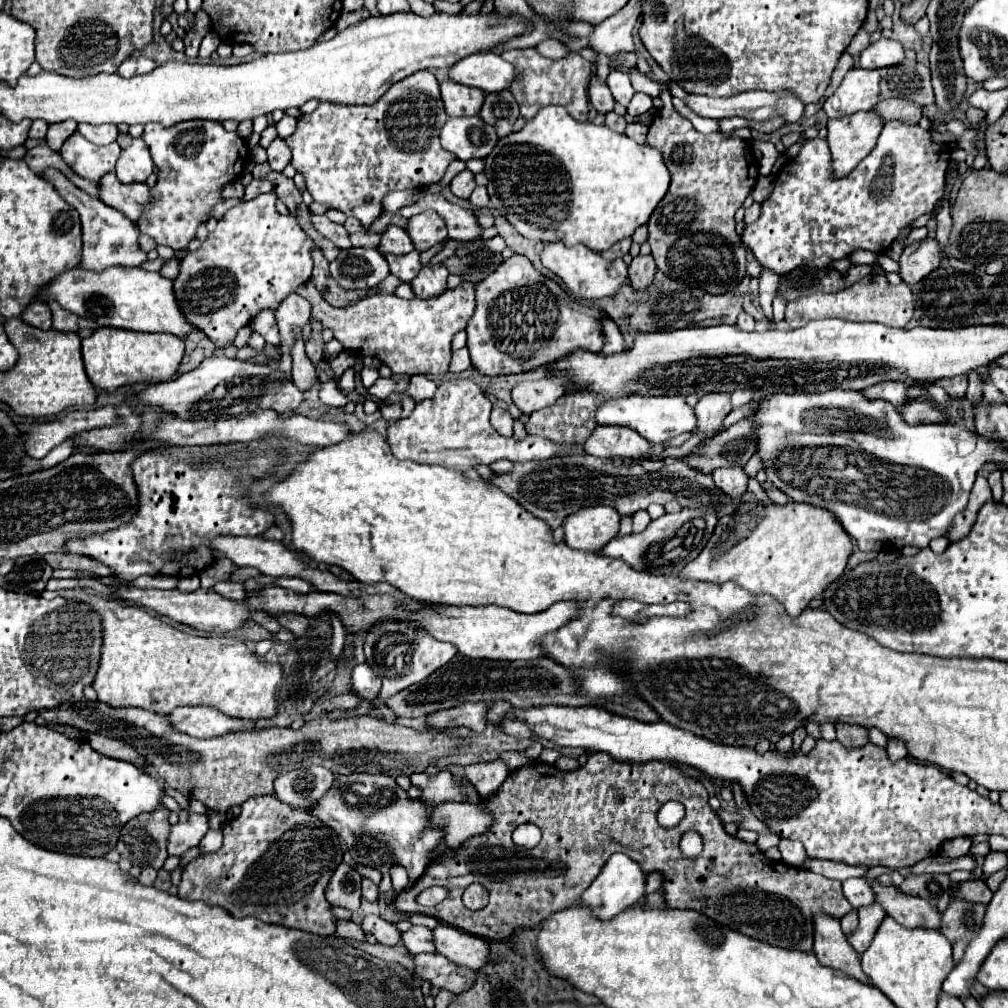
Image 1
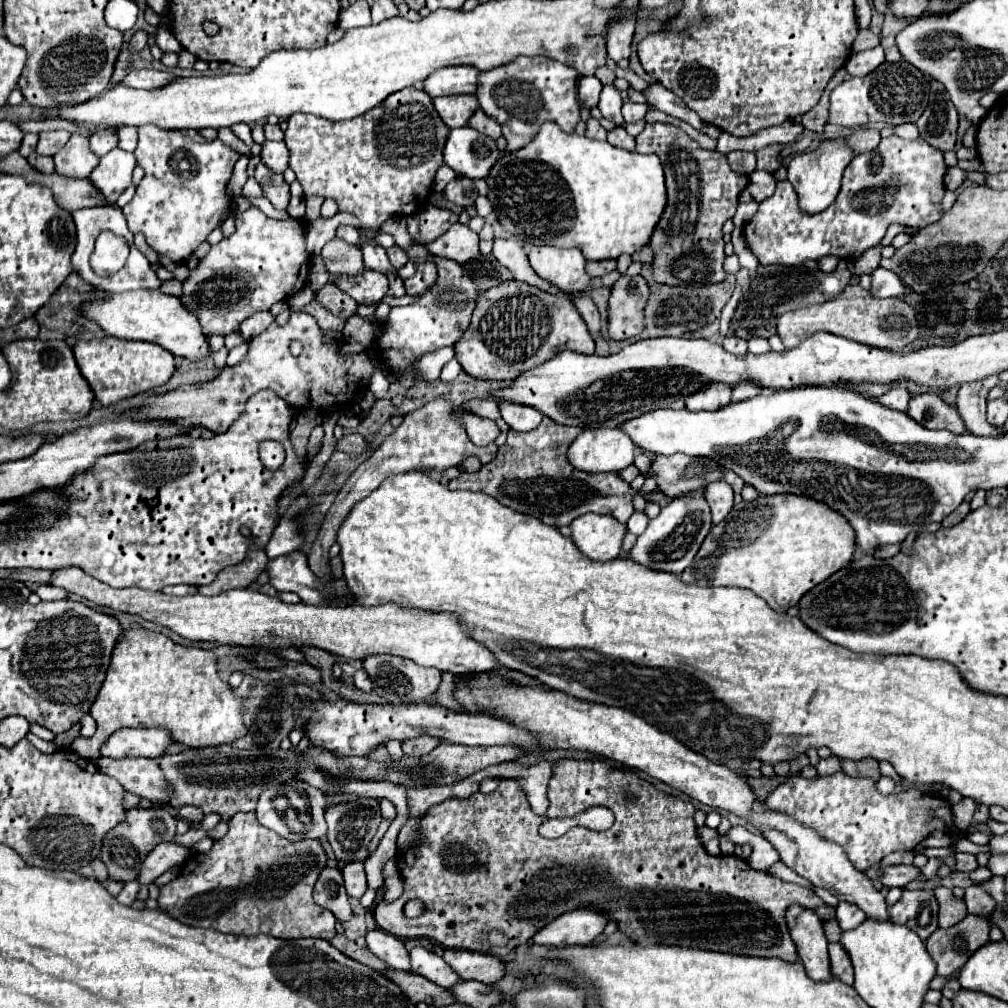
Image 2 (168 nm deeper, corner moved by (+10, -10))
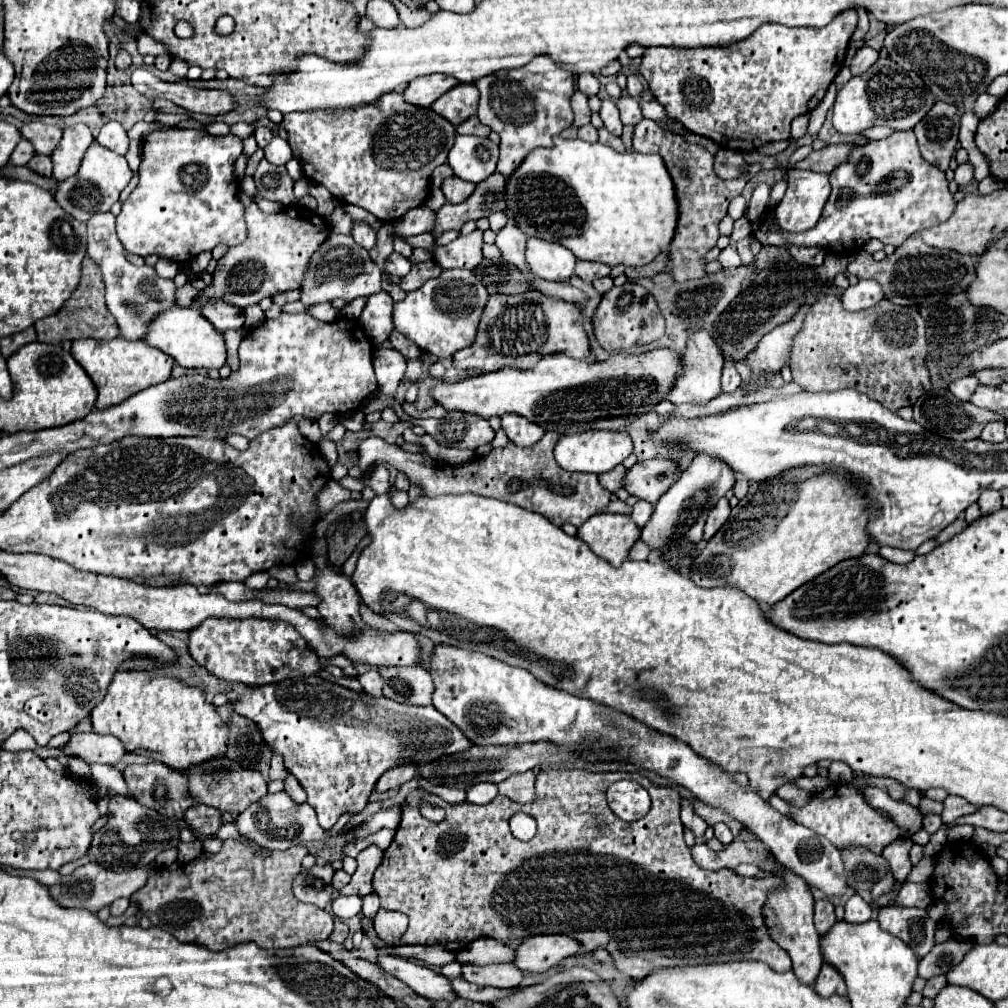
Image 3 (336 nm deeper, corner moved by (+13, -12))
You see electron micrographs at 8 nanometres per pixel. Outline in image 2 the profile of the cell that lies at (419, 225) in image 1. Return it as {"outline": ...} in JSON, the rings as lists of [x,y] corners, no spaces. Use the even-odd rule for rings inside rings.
{"outline":[[[428,205],[420,213],[420,241],[428,243],[442,233],[446,233],[454,223],[458,223],[458,215],[446,209],[438,209],[434,205]]]}

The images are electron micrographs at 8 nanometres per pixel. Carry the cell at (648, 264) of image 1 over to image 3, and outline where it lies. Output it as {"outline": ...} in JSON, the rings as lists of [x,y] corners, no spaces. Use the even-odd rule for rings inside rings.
{"outline":[[[627,281],[625,285],[613,287],[611,291],[607,291],[603,295],[603,301],[597,307],[595,317],[593,317],[595,337],[597,337],[599,345],[607,351],[623,351],[623,349],[633,347],[633,345],[651,343],[665,333],[665,321],[657,313],[659,313],[659,309],[657,309],[657,303],[655,303],[653,295],[643,285]],[[621,295],[631,295],[631,303],[629,303],[627,309],[619,309]]]}

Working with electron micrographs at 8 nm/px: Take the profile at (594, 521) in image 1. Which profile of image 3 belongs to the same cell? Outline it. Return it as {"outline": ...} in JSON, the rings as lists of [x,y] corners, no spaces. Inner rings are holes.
{"outline":[[[613,513],[593,515],[577,529],[577,537],[585,541],[597,557],[601,555],[613,567],[619,567],[627,559],[627,553],[639,539],[639,533],[641,529],[629,515]]]}

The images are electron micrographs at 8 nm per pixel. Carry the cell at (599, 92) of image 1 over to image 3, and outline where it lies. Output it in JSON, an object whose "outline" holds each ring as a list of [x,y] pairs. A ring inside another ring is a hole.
{"outline":[[[581,73],[577,79],[577,89],[587,97],[593,97],[599,93],[599,79],[591,73]]]}

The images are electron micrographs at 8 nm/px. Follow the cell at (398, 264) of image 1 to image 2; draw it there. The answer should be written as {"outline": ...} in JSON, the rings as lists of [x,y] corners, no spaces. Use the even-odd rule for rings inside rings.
{"outline":[[[364,239],[360,243],[362,251],[364,251],[364,263],[368,269],[372,271],[380,271],[380,273],[388,273],[388,271],[396,271],[390,261],[388,261],[388,255],[386,255],[386,249],[380,247],[376,241],[370,241],[370,239]]]}

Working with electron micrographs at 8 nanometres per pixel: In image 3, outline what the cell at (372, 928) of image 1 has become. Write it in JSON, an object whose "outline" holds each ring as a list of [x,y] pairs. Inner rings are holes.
{"outline":[[[387,947],[379,949],[377,965],[381,969],[385,969],[387,973],[395,975],[397,979],[401,979],[405,985],[409,985],[421,997],[427,997],[433,1001],[455,997],[447,977],[443,977],[439,971],[433,971],[433,969],[421,967],[409,959],[401,959],[397,955],[391,955],[387,951]]]}

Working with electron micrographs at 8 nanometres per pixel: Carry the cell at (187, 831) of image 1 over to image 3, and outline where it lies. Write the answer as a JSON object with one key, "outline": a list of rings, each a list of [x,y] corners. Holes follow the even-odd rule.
{"outline":[[[87,863],[79,869],[75,869],[75,873],[65,875],[61,883],[51,885],[49,891],[55,897],[55,901],[63,907],[87,907],[93,913],[97,913],[101,907],[111,905],[117,897],[131,897],[137,889],[141,889],[145,885],[151,871],[153,871],[153,865],[145,865],[145,867],[133,869],[133,871],[113,873],[113,871],[109,871],[97,863]]]}

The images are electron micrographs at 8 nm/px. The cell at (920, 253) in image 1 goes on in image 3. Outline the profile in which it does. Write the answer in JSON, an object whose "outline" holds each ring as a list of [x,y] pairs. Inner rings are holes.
{"outline":[[[863,279],[857,285],[847,287],[847,291],[841,295],[843,307],[847,311],[859,311],[859,309],[873,307],[881,299],[885,299],[885,295],[881,293],[881,285],[877,285],[877,281],[873,279]]]}

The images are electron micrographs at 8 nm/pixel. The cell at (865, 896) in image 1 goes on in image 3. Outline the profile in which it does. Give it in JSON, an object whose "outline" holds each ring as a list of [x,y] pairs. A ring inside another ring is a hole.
{"outline":[[[857,893],[845,903],[845,921],[849,923],[865,923],[873,917],[873,907],[865,903]]]}

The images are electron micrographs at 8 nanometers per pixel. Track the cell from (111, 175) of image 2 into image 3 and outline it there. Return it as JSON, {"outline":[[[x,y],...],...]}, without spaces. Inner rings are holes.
{"outline":[[[93,143],[81,163],[81,169],[77,171],[77,175],[65,179],[59,183],[55,201],[69,213],[73,215],[77,221],[89,221],[93,215],[97,213],[107,213],[111,209],[111,205],[119,199],[119,193],[127,187],[127,183],[131,181],[131,169],[127,165],[127,159],[123,155],[117,155],[105,147],[101,147],[99,143]]]}

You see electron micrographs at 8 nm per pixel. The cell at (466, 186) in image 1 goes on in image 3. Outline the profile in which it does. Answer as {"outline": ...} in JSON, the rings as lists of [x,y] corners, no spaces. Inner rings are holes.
{"outline":[[[449,177],[449,179],[443,181],[441,191],[445,193],[445,197],[447,197],[449,203],[459,203],[459,201],[467,201],[471,197],[471,193],[473,193],[475,187],[477,185],[473,185],[469,181],[463,181],[459,177]]]}

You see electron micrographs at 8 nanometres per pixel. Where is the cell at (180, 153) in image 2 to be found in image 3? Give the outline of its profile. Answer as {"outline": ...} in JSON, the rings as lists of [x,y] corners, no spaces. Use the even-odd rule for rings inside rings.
{"outline":[[[169,129],[147,135],[143,139],[139,183],[117,215],[117,235],[125,249],[141,257],[159,255],[175,263],[185,263],[203,251],[211,251],[219,243],[225,243],[229,247],[239,245],[247,235],[243,205],[237,197],[239,185],[233,175],[233,165],[241,153],[243,143],[233,133],[225,137],[213,137],[207,131]]]}

